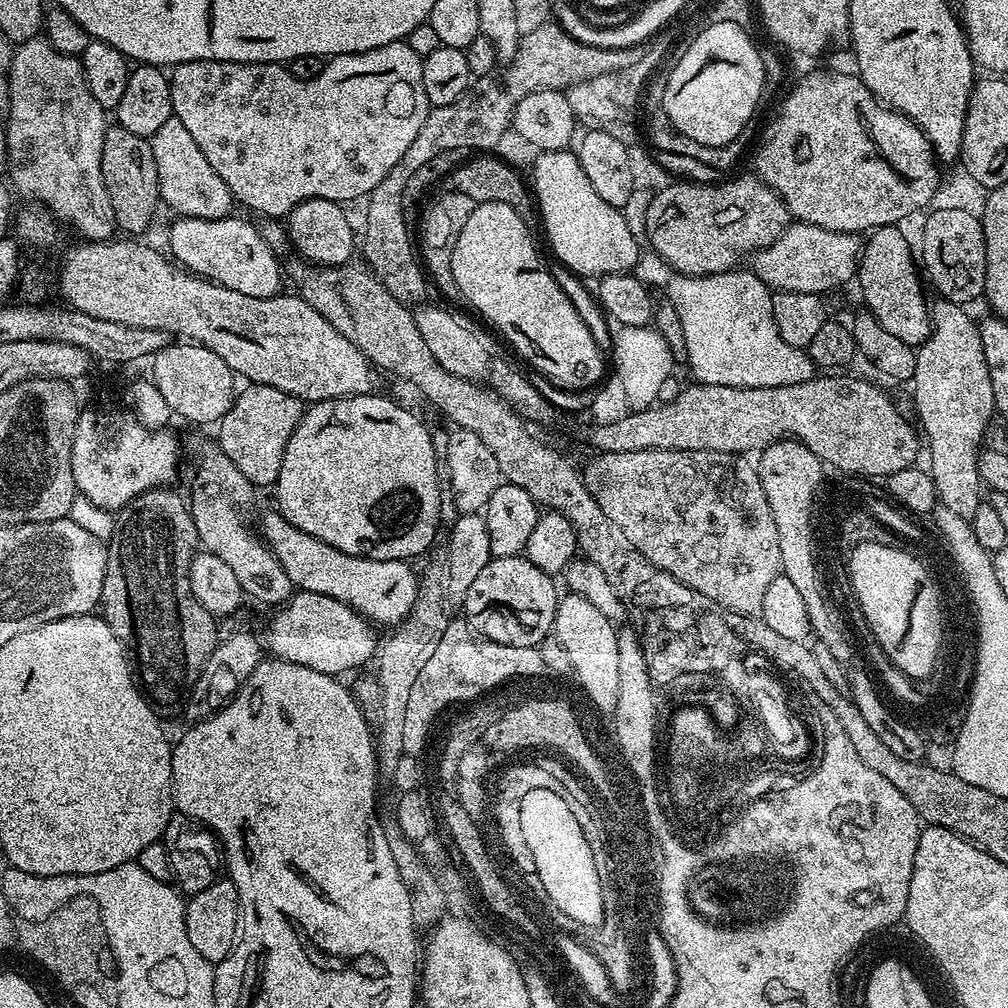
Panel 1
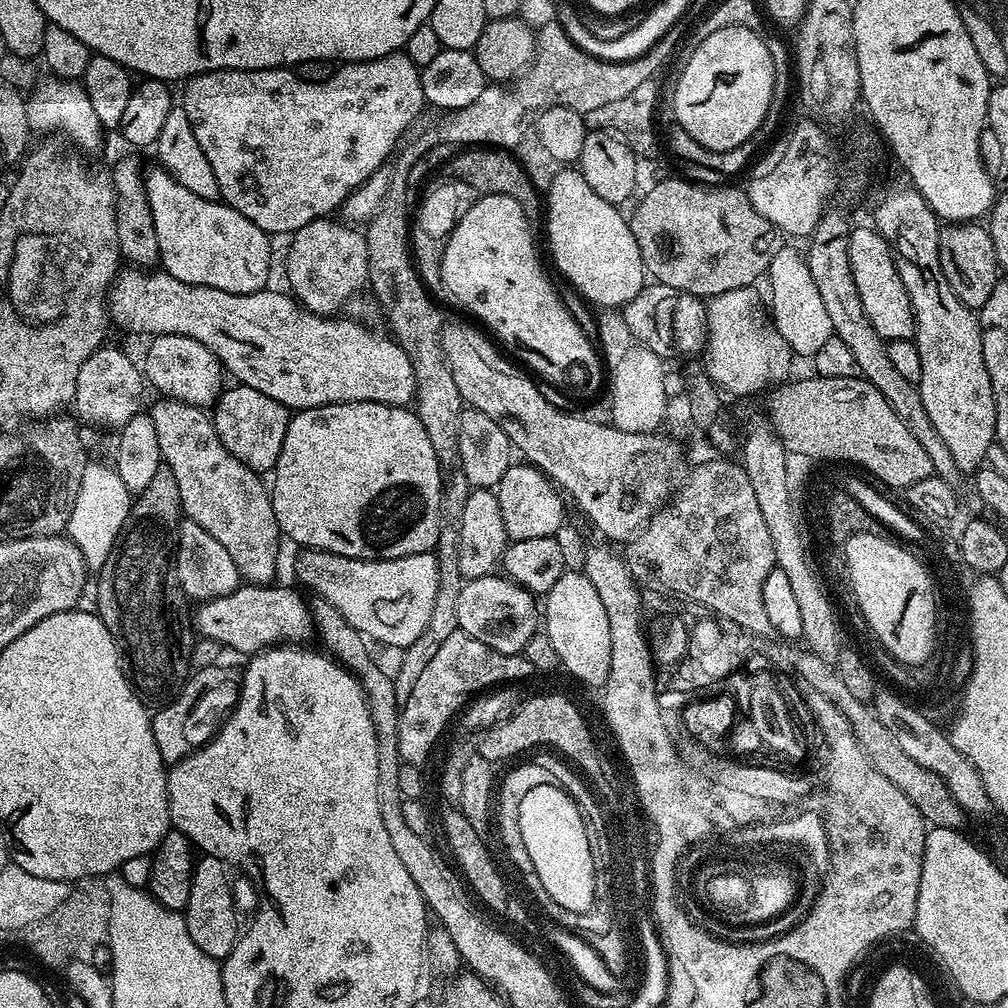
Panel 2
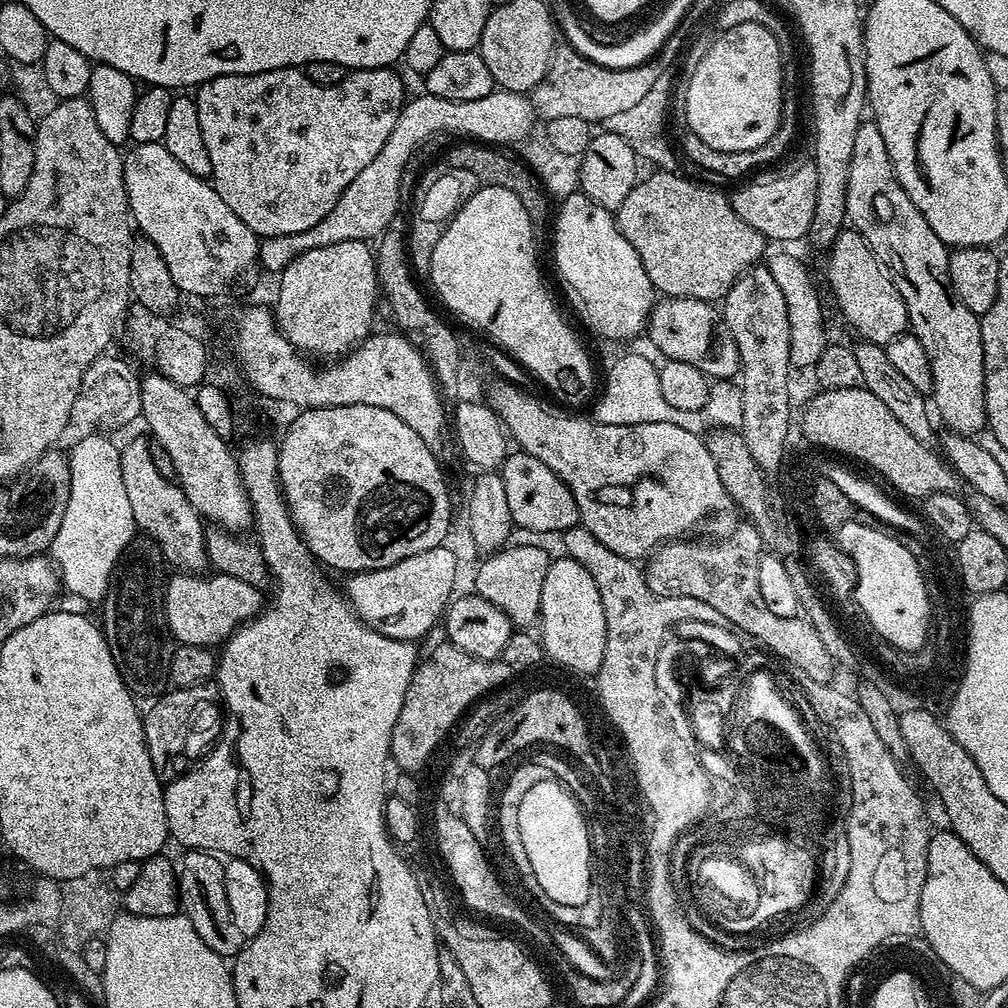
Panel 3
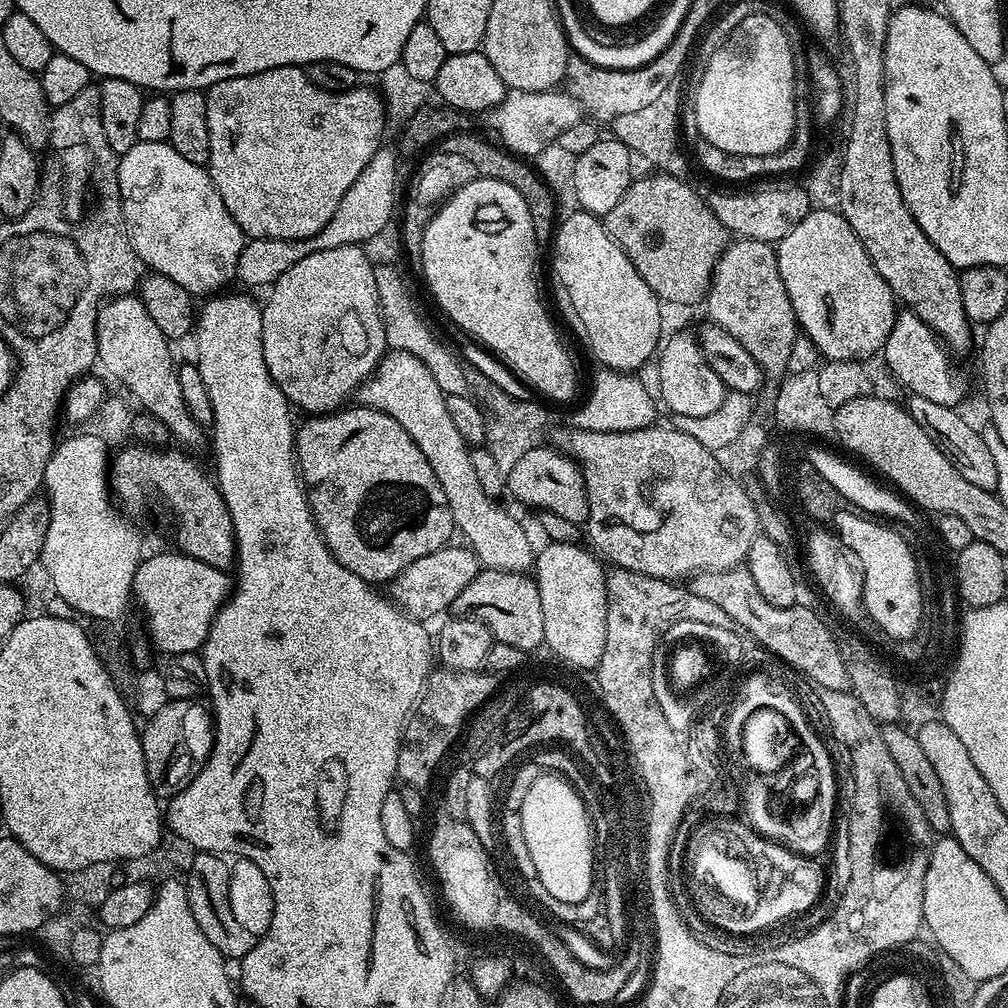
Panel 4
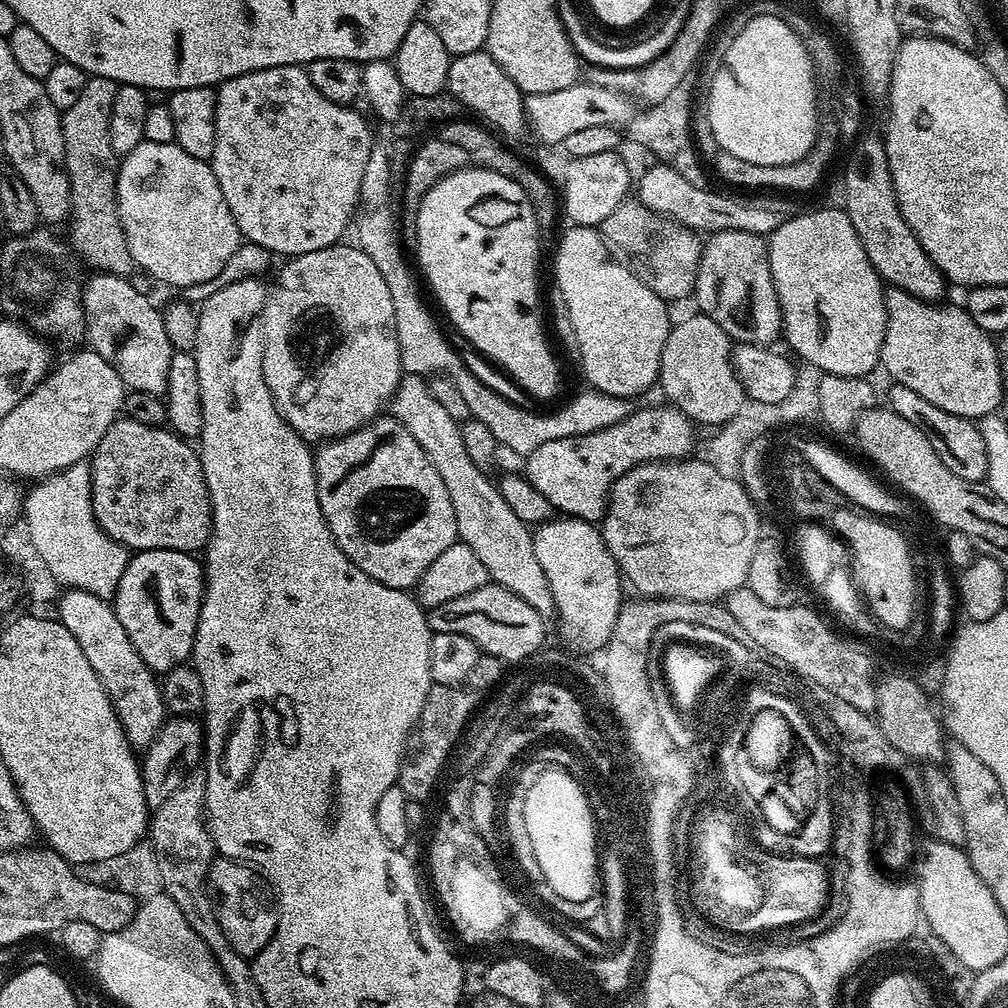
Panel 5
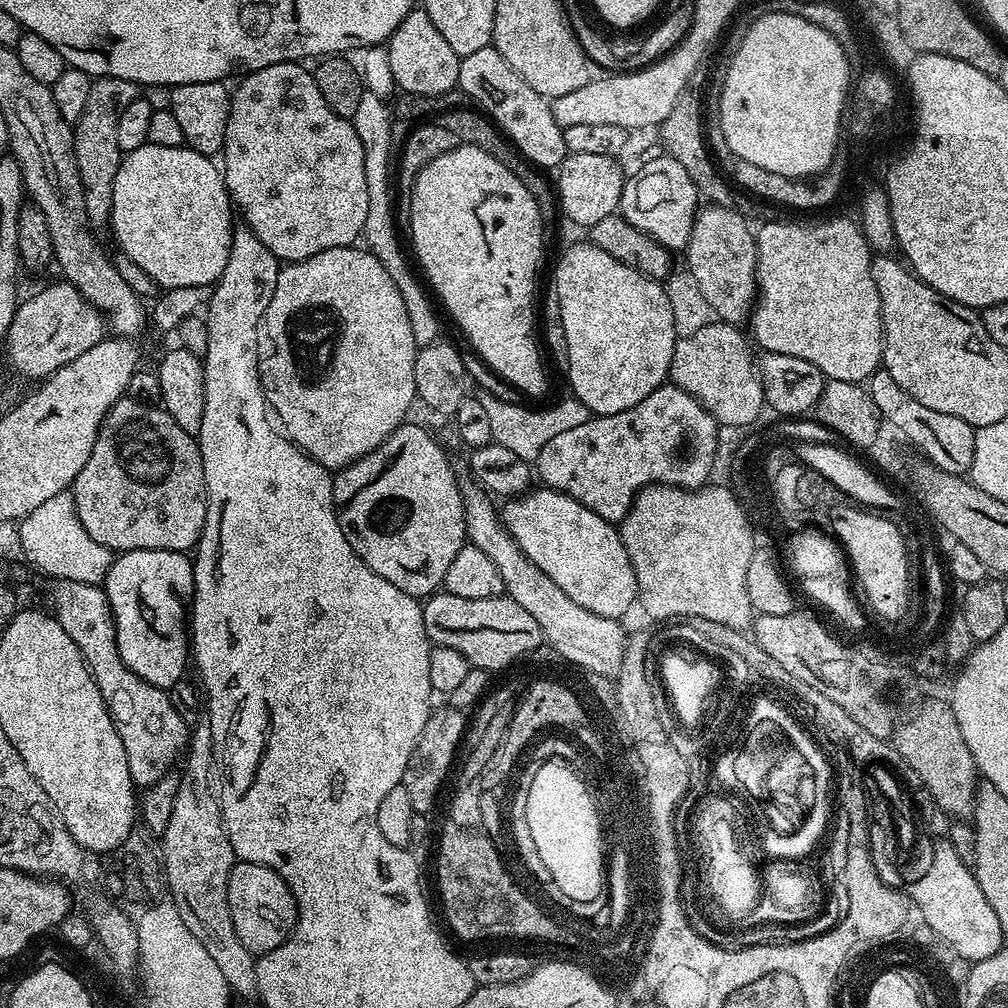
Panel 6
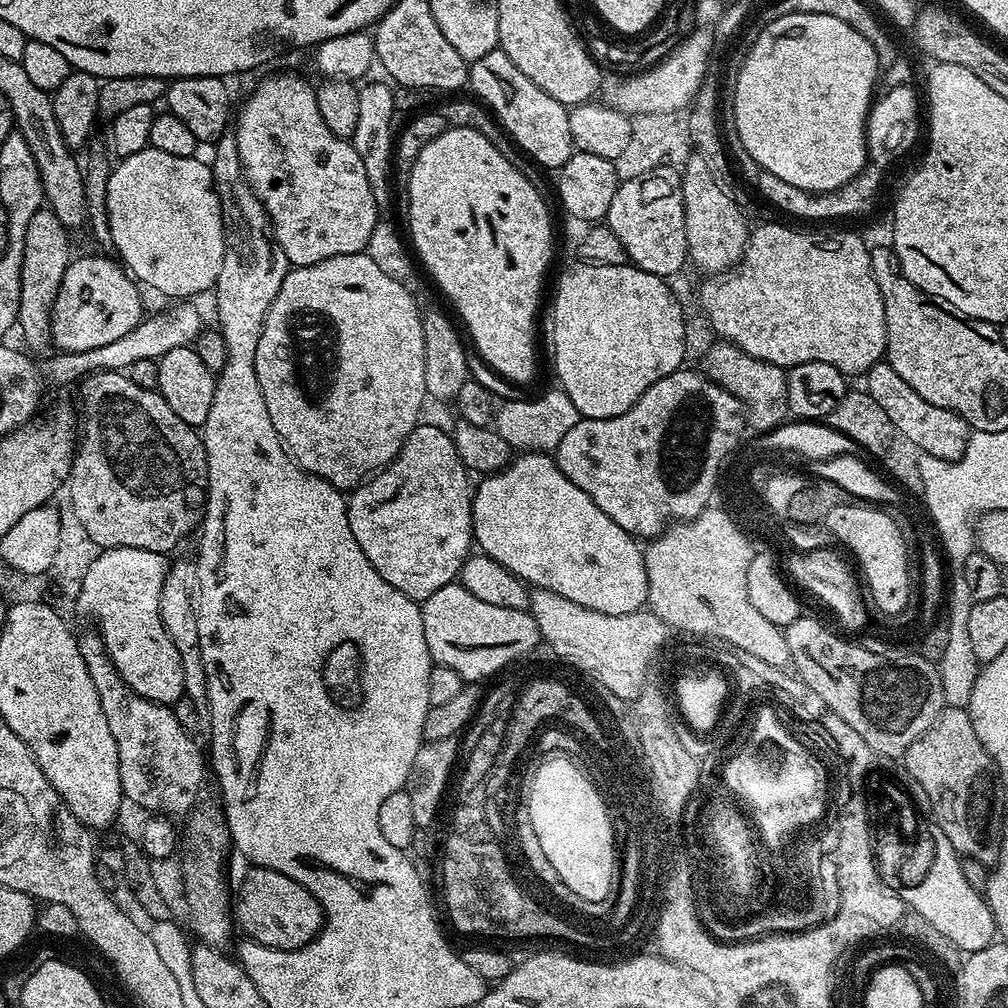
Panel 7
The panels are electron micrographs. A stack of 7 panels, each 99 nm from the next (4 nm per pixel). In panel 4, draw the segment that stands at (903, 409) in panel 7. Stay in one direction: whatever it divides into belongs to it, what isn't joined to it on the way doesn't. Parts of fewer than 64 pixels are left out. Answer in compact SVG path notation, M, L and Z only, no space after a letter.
M909 395L907 399L906 407L914 422L918 422L918 426L922 426L926 434L930 434L930 442L934 442L934 446L938 446L938 450L942 450L942 454L950 458L950 466L954 466L954 470L958 470L958 474L962 474L966 482L974 482L974 486L982 490L995 492L998 486L998 470L994 467L990 449L986 446L986 442L982 442L980 428L968 420L963 420L956 408L938 406L938 402L930 402L927 398L913 395Z

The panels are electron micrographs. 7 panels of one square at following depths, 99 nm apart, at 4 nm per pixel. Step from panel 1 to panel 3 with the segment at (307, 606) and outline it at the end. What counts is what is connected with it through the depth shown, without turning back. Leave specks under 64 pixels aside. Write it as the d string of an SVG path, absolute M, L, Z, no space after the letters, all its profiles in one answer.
M216 572L209 574L172 574L164 585L164 613L168 619L168 631L177 645L223 645L236 629L247 624L262 611L261 589L242 582L242 578L230 578Z

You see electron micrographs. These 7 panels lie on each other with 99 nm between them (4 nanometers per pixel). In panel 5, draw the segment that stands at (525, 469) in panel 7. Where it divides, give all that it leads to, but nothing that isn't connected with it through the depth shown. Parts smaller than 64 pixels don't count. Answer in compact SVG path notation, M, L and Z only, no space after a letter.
M553 518L532 532L532 541L534 554L538 554L538 562L550 582L555 615L560 616L565 638L584 648L603 649L614 622L618 622L620 607L626 603L620 567L606 546L603 531L585 520Z

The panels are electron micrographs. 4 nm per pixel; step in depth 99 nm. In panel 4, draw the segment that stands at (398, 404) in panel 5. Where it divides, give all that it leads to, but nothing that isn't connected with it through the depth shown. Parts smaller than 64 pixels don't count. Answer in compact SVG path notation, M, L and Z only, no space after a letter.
M389 351L377 364L375 373L360 385L358 400L363 407L377 408L394 418L394 422L414 438L422 454L426 454L426 462L430 462L430 470L434 470L434 478L438 478L446 502L450 502L455 531L468 539L465 540L467 547L484 568L527 573L533 567L534 547L528 541L527 530L482 490L482 482L478 482L474 470L472 448L462 434L458 434L458 426L454 426L454 418L450 418L450 410L446 410L448 397L438 382L434 382L434 374L430 374L414 354Z

